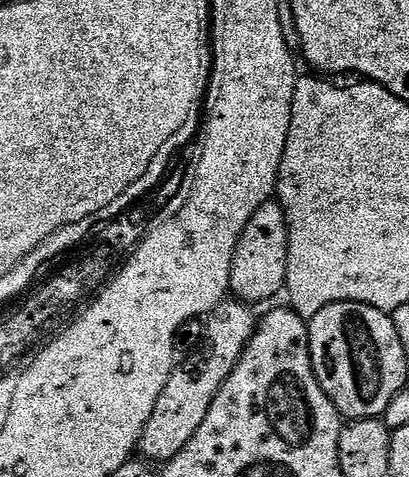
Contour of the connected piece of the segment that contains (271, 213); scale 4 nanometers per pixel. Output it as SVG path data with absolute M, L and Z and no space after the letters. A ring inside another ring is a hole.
M270 199L250 215L232 256L229 286L245 303L268 301L285 288L288 280L288 224L279 201ZM236 292L236 293L235 293Z

